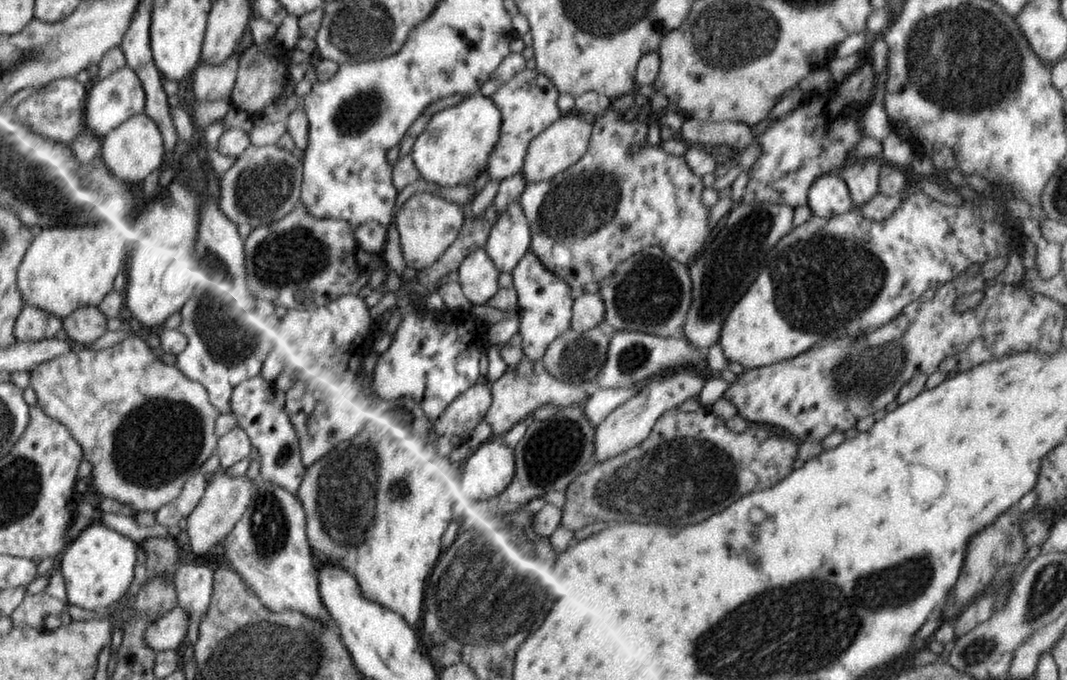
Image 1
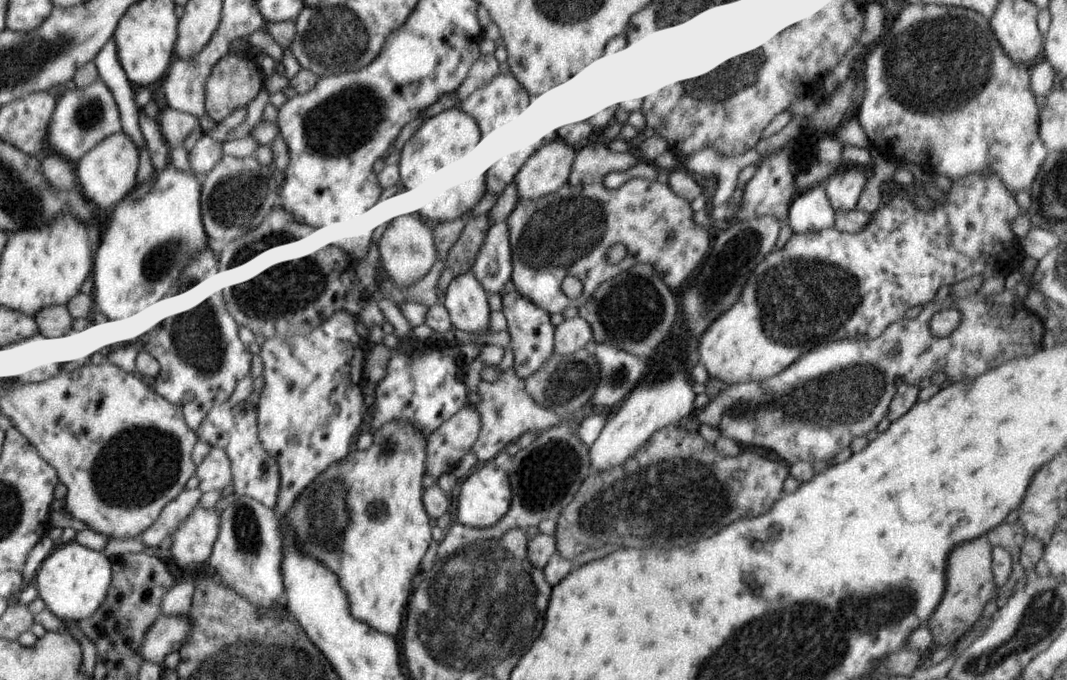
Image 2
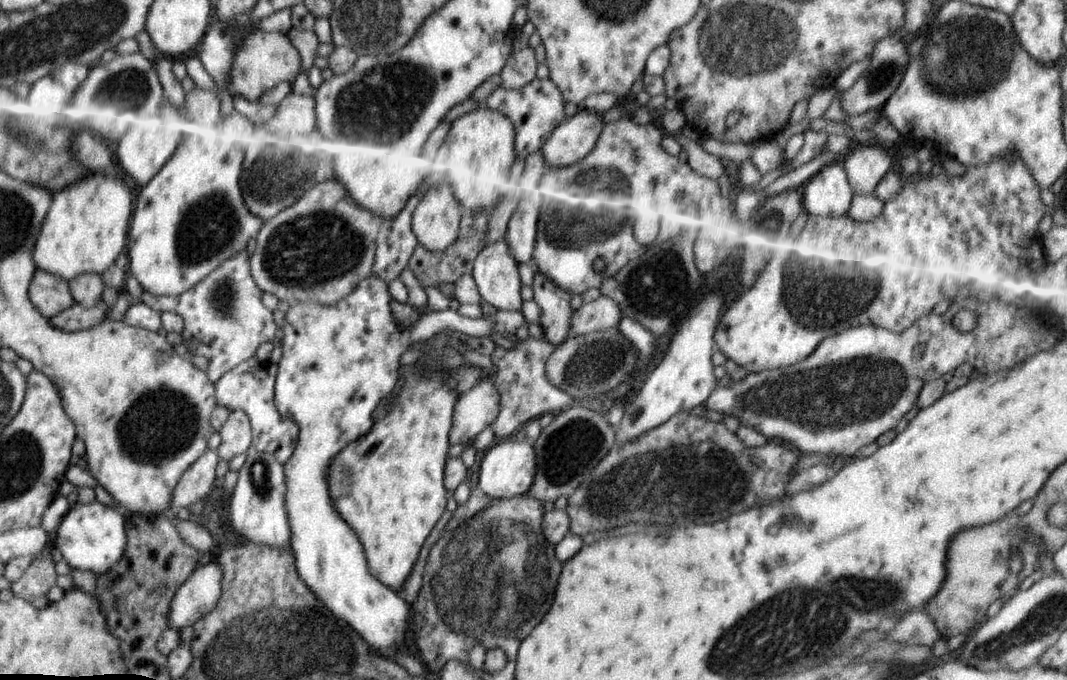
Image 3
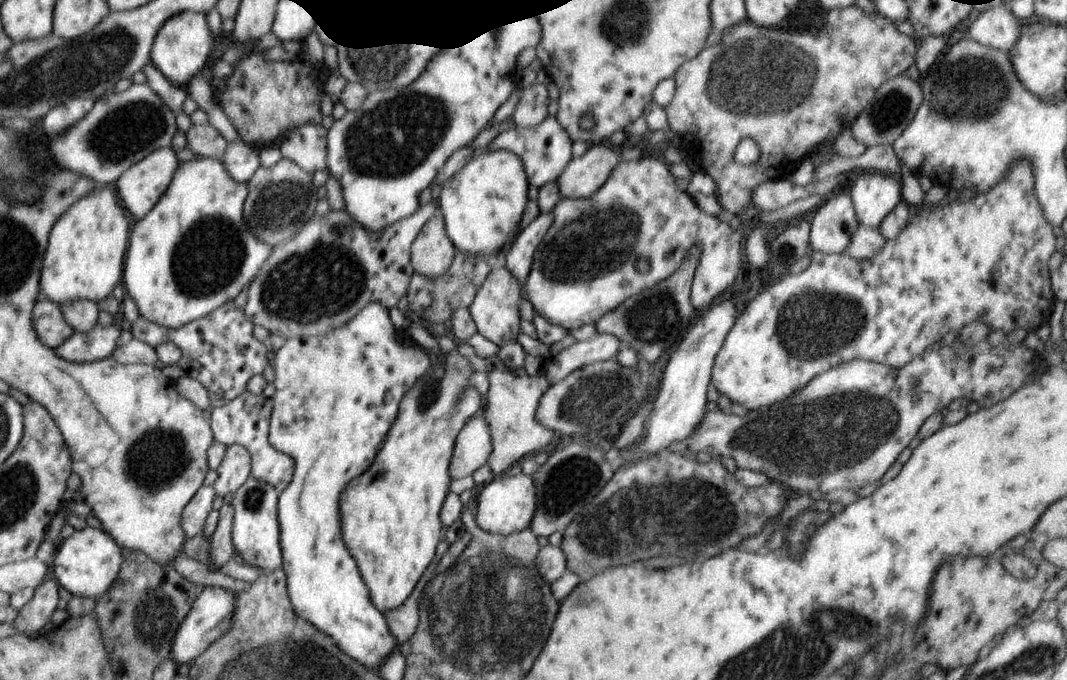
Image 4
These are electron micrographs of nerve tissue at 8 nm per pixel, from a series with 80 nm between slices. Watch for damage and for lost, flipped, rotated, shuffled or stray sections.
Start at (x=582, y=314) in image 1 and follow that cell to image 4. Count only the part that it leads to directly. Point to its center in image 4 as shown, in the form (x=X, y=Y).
(x=602, y=348)

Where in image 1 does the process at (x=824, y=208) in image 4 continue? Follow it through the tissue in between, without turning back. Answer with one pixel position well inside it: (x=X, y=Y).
(x=828, y=196)

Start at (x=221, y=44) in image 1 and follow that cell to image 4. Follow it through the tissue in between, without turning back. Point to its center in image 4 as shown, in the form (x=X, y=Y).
(x=256, y=16)

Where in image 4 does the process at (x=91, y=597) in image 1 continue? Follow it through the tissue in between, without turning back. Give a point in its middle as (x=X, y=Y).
(x=87, y=565)

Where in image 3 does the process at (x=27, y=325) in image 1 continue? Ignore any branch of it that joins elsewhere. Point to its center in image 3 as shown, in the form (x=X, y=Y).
(x=50, y=295)

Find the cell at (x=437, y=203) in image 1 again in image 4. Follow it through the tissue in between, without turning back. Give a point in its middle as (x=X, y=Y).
(x=432, y=253)

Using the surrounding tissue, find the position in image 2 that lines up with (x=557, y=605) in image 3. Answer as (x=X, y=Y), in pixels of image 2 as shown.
(x=546, y=634)

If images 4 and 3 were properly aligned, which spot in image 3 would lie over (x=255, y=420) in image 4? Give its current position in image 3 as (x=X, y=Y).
(x=257, y=386)

